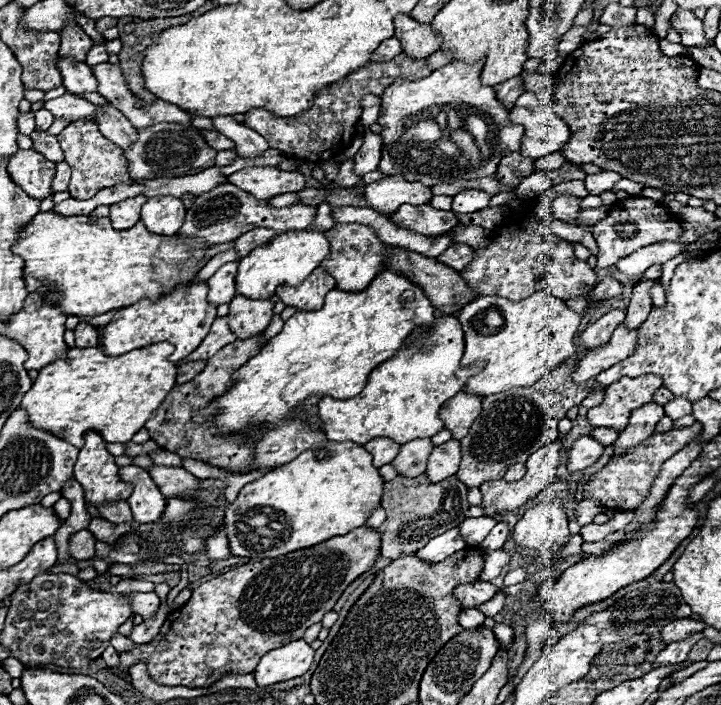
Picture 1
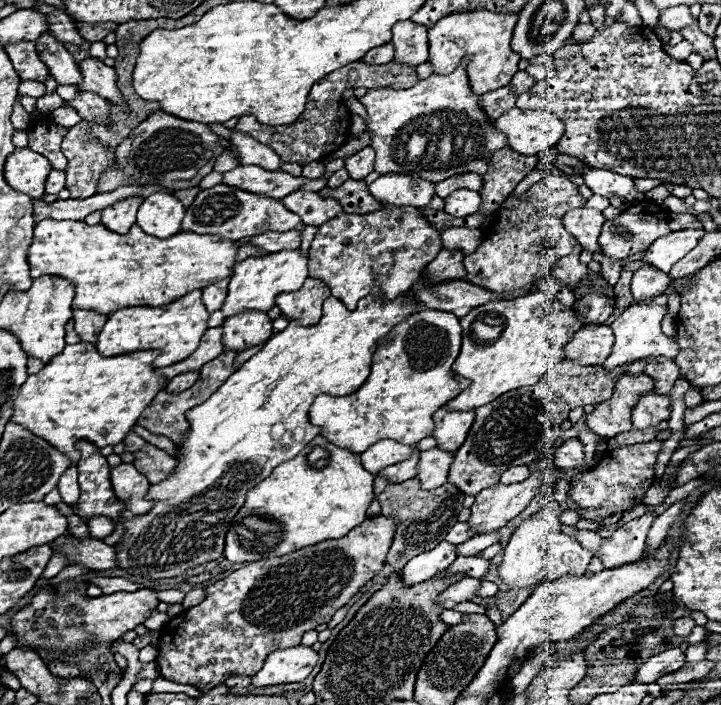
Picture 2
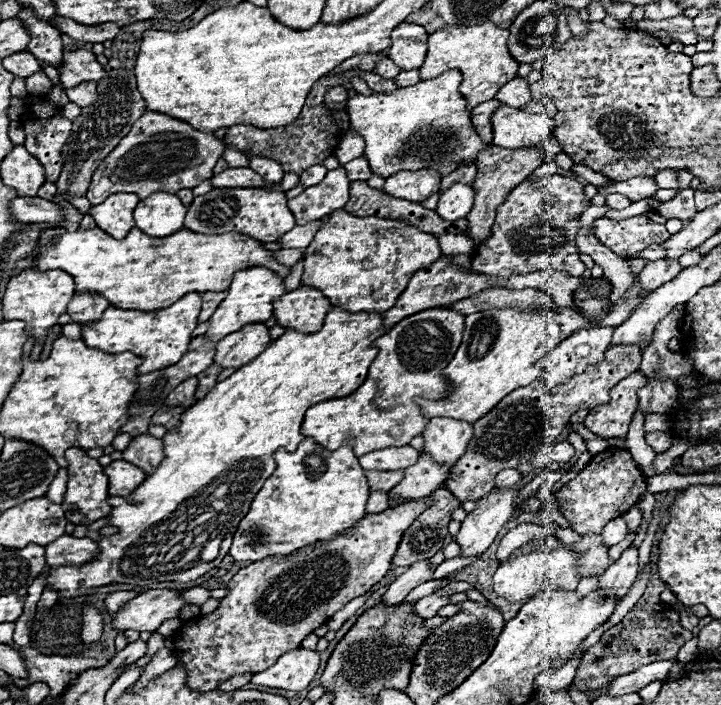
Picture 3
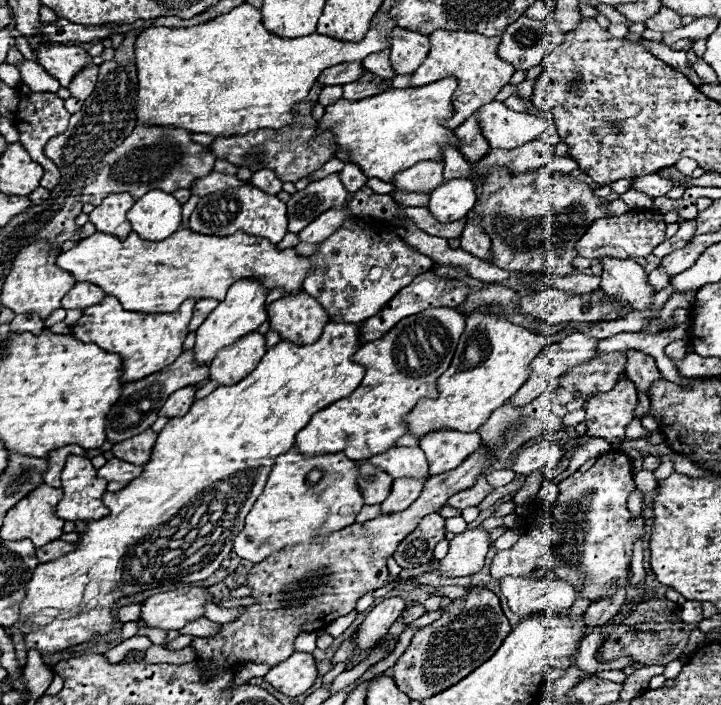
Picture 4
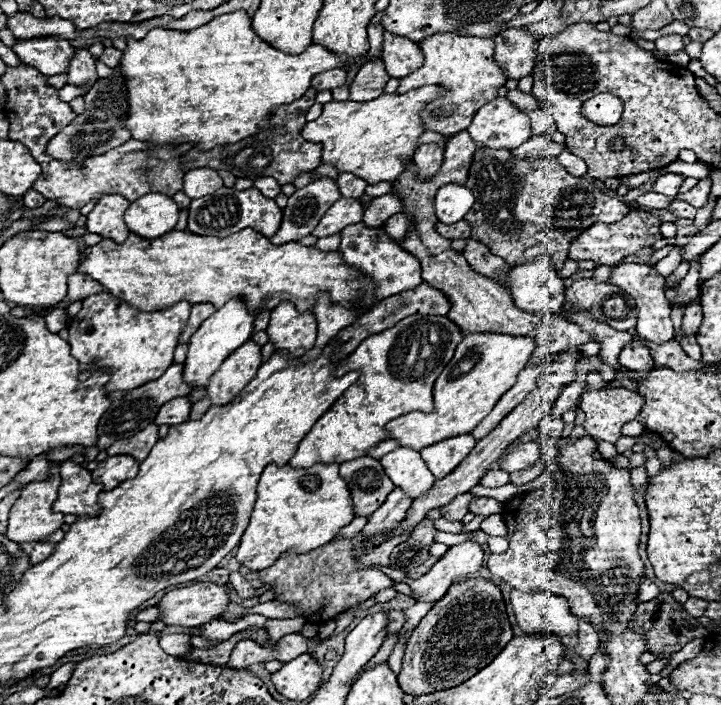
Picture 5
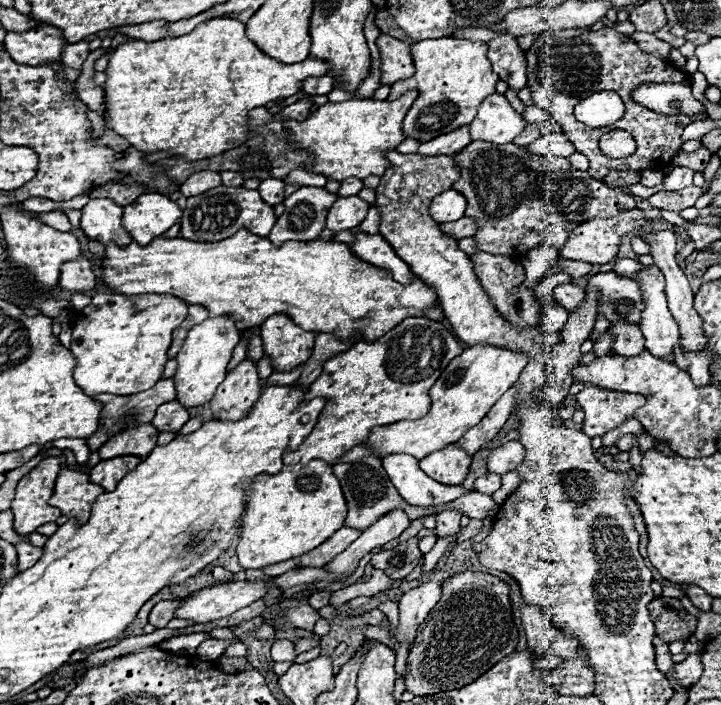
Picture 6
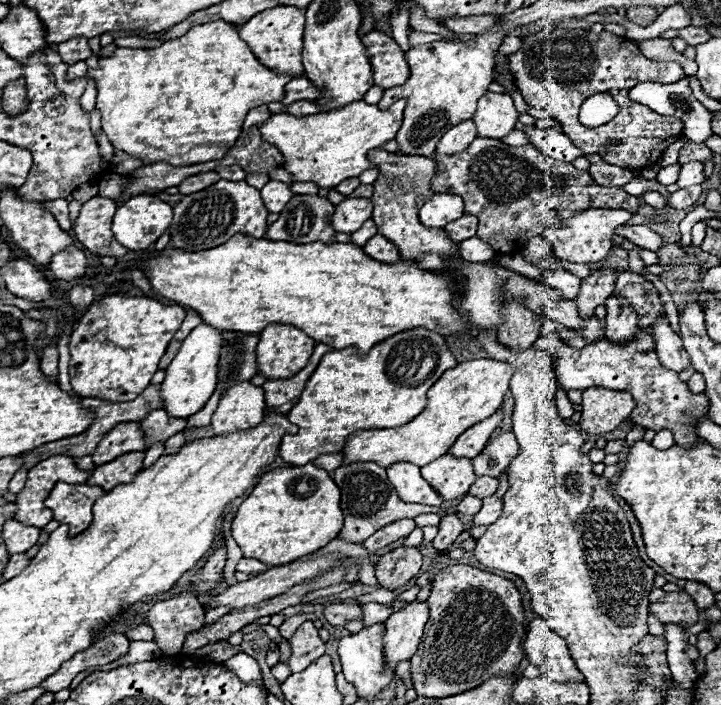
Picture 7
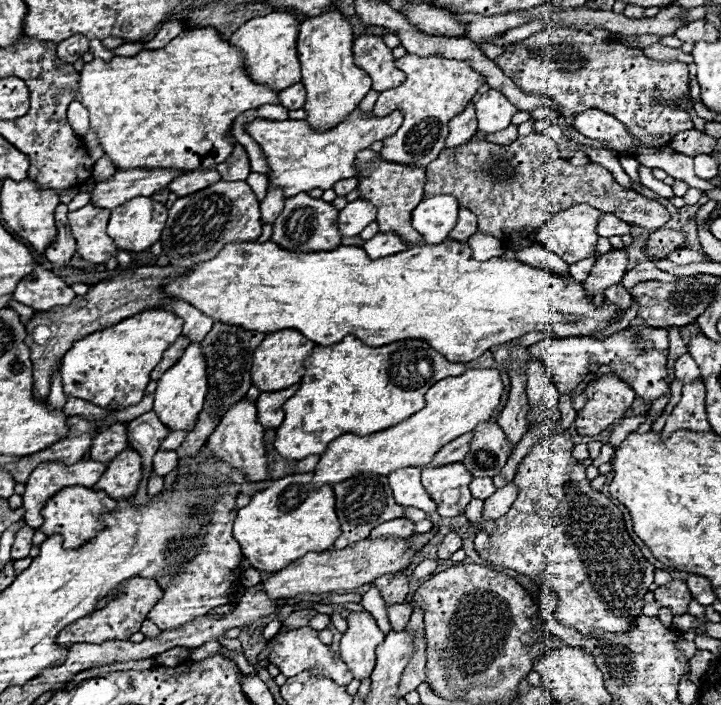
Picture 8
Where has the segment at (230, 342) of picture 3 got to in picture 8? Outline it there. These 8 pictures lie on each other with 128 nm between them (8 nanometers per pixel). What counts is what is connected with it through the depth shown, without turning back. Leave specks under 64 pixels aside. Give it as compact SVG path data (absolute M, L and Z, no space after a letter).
M246 398L236 402L220 420L218 428L208 438L208 450L214 458L230 464L232 468L238 468L250 482L262 482L270 480L268 460L266 460L266 448L264 448L264 428L256 422L256 406L248 402Z

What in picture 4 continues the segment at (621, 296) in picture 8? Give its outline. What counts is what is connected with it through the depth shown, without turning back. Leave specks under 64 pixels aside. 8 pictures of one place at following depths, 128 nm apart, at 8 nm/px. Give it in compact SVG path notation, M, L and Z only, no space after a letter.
M628 350L626 378L630 378L640 392L648 392L652 382L662 378L662 376L660 376L652 356L648 356L648 354L640 352L640 350Z

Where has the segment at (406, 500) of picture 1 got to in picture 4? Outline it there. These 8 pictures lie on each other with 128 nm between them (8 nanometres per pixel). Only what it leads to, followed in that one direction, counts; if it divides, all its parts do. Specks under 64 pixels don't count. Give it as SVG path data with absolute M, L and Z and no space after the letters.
M434 512L422 518L418 528L396 548L394 558L402 568L418 568L434 558L434 546L444 540L444 518Z

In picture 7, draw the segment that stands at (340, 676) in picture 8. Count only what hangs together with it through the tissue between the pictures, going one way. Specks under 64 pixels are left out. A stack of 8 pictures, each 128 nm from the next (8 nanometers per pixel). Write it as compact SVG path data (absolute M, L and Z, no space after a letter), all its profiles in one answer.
M310 620L300 625L295 634L288 639L288 644L292 648L292 654L288 658L288 666L292 672L302 672L308 664L326 654L326 646Z

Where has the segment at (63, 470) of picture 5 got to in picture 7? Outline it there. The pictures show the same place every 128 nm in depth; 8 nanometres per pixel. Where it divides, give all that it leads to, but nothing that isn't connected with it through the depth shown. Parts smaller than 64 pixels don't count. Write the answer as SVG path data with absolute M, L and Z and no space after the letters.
M58 482L46 500L46 508L52 510L54 520L68 524L68 534L78 536L92 522L92 506L106 492L98 486L88 484L66 484Z

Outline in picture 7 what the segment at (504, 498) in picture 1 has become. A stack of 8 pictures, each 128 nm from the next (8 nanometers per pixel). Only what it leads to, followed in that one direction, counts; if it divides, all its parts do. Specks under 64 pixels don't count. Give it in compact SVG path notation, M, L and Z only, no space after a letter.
M410 602L404 610L392 614L384 622L386 632L382 636L382 646L388 670L396 670L398 662L410 660L416 654L426 622L428 622L426 602L424 604Z

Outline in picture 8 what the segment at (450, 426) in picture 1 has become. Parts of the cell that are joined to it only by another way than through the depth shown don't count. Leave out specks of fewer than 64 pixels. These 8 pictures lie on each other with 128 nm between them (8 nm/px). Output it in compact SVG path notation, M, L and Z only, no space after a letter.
M460 462L422 470L422 486L436 502L436 512L442 518L464 514L468 502L472 500L468 492L468 484L472 482L472 478L474 476Z

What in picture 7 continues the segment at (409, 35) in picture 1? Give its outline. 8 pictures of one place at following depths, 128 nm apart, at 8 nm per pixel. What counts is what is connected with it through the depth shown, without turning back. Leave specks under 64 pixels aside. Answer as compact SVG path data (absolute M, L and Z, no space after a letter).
M370 32L362 36L364 48L368 48L368 58L374 72L374 84L380 88L392 88L408 80L410 70L404 60L404 52L398 44L382 32Z

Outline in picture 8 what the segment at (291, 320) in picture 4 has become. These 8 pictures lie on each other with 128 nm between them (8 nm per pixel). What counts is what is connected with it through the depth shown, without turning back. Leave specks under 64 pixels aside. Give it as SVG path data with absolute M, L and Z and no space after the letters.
M278 330L266 334L266 338L260 342L260 346L254 350L252 360L252 380L262 392L278 392L280 388L288 388L292 384L298 384L304 376L304 358L314 350L314 342L304 338L298 330Z

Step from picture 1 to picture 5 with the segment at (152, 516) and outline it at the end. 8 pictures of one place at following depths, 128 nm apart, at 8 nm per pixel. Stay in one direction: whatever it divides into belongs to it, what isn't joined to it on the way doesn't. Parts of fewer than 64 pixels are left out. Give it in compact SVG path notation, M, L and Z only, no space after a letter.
M110 456L92 470L92 480L100 482L104 490L116 488L120 482L130 480L138 474L138 462L132 456Z

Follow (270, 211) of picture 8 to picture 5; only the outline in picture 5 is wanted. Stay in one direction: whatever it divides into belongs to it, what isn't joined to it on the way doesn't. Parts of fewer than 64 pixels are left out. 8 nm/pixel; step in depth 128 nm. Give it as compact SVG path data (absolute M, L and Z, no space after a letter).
M258 178L254 180L254 188L258 188L268 198L276 198L280 194L280 184L274 178Z

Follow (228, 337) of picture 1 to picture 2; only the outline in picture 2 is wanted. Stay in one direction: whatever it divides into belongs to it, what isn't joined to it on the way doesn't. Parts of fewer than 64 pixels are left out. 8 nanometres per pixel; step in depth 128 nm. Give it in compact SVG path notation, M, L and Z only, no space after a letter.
M222 326L208 328L206 334L202 336L200 346L186 360L182 360L178 364L172 364L172 366L166 366L166 368L156 368L156 374L164 376L166 380L172 380L172 376L176 376L180 372L200 370L206 362L214 360L222 352L224 352L224 346L222 346Z

